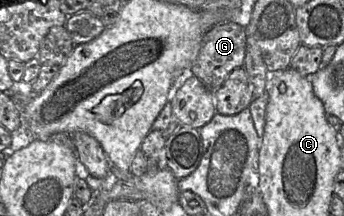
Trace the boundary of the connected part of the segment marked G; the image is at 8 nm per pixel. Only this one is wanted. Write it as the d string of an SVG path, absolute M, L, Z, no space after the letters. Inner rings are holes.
M222 22L204 35L191 73L208 89L215 91L233 70L243 67L245 55L245 27L235 22Z

